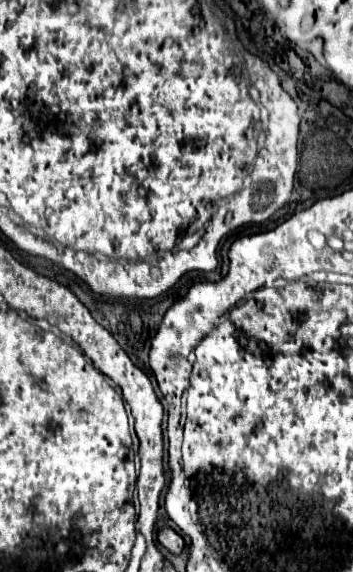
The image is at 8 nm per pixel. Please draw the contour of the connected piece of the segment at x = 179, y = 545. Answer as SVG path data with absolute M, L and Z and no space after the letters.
M171 527L161 529L159 535L157 535L157 539L159 539L159 543L161 543L165 549L169 549L173 555L179 555L179 553L185 549L183 537L181 537L179 533L175 533Z

